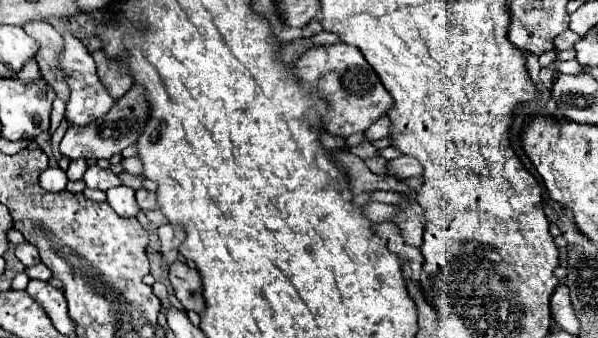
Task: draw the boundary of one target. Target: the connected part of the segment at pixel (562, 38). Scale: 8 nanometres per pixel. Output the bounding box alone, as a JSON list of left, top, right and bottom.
[554,29,580,51]

